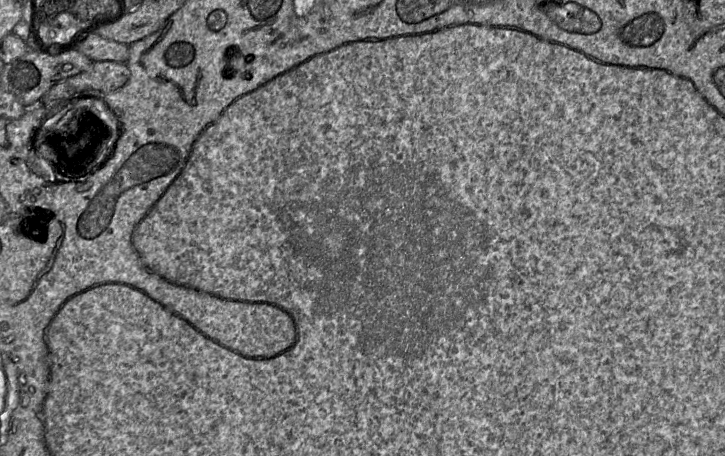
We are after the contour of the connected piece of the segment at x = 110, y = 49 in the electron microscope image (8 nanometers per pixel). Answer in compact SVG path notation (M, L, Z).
M97 33L81 40L77 50L96 61L115 61L127 63L129 58L129 45L106 39Z

